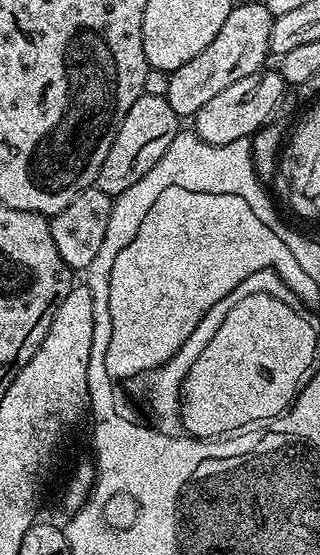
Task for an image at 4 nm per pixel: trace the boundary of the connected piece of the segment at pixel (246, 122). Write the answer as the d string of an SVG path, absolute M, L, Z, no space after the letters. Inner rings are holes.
M266 66L255 74L247 74L247 78L239 78L239 82L227 86L227 90L215 94L211 102L206 102L191 117L192 131L197 133L198 138L208 144L249 140L255 132L270 123L271 117L276 113L279 98L287 91L280 71L273 69L272 72L271 68Z

